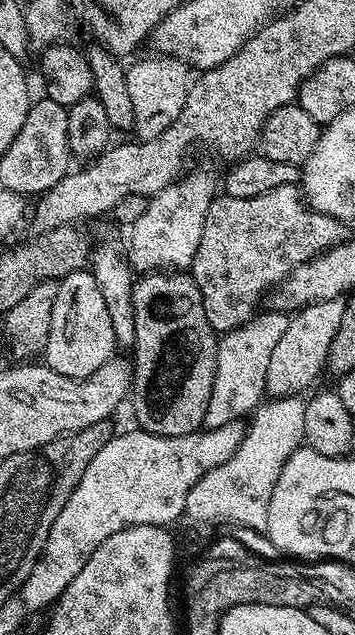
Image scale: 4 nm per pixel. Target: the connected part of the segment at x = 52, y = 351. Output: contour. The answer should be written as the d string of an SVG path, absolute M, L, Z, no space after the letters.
M82 271L60 278L59 295L55 295L51 315L51 331L43 354L44 364L59 375L86 377L99 371L103 363L112 361L118 349L107 303L103 301L99 283L95 283L92 272Z

